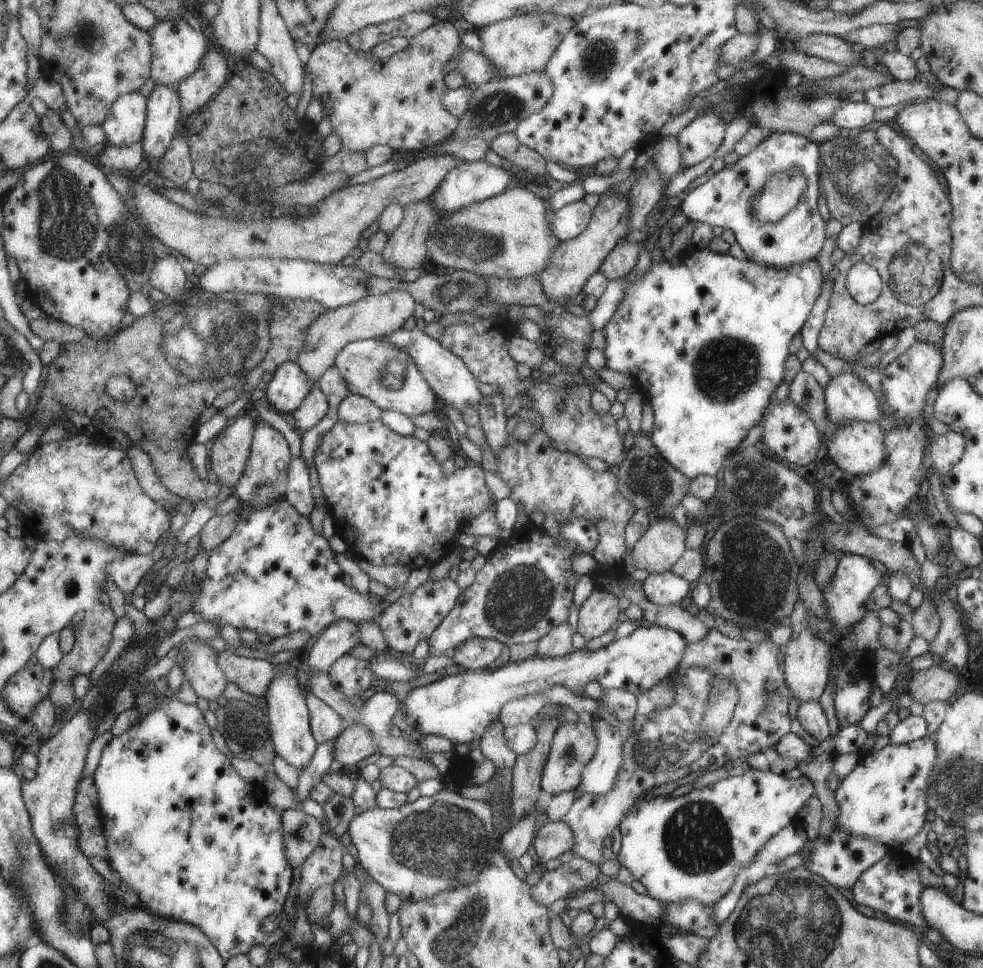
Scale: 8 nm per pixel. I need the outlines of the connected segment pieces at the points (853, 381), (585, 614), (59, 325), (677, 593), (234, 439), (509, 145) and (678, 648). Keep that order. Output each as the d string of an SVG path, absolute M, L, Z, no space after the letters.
M852 372L831 377L825 387L825 405L833 423L882 422L880 404L868 383Z
M596 588L580 604L576 632L580 632L586 642L606 634L618 620L620 608L618 598L604 588Z
M39 318L31 321L36 339L45 341L58 341L61 345L72 344L84 340L89 332L82 327L52 318Z
M670 570L649 574L643 582L643 589L654 604L666 606L682 600L688 594L690 584Z
M244 415L215 437L208 458L218 484L233 489L239 484L250 460L256 428L256 421Z
M514 131L502 132L490 141L490 149L508 161L514 170L526 170L530 174L548 174L545 169L543 156L524 146L517 138Z
M650 625L649 627L638 626L631 634L621 637L608 643L607 646L596 650L588 650L586 646L580 649L573 649L571 653L561 657L543 657L535 653L524 660L514 662L508 661L504 665L492 669L464 669L457 674L444 676L440 680L434 680L431 684L414 688L406 697L403 703L399 701L399 707L406 713L406 722L420 731L422 734L444 737L457 744L468 744L471 750L481 745L484 731L493 722L498 720L501 710L507 703L528 697L536 693L545 693L555 685L568 687L575 695L583 691L584 686L592 680L597 681L602 689L622 689L638 696L646 692L652 686L657 685L665 676L668 676L678 664L687 646L687 639L675 630Z

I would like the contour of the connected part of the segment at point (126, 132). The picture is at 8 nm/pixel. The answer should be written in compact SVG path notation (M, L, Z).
M136 91L125 94L116 101L113 113L103 124L109 144L130 146L143 137L147 120L148 99Z

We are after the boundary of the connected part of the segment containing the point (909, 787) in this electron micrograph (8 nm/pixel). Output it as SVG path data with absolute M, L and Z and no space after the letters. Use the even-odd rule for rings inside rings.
M931 735L901 745L889 743L878 751L870 750L862 755L858 764L840 781L838 789L834 791L839 806L836 826L850 836L872 839L875 843L884 843L888 847L891 842L906 843L911 840L927 821L928 779L934 770L936 757L938 751Z

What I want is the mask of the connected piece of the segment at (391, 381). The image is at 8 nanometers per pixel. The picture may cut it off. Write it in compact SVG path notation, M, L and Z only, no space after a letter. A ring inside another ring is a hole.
M386 336L349 342L335 364L352 394L369 398L384 411L398 411L411 419L436 410L437 394L409 353L396 348Z

